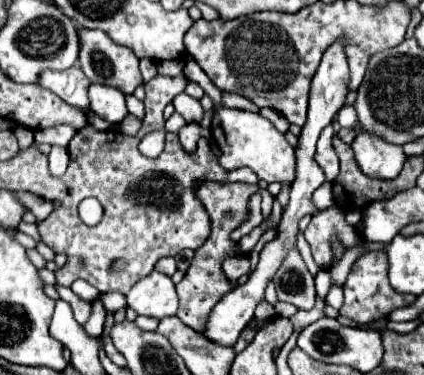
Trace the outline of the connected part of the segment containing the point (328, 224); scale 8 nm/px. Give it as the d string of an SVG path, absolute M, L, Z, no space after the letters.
M336 205L314 215L304 231L304 236L311 246L315 263L321 268L332 265L332 239L338 237L346 248L363 242L357 228L346 221L345 212Z

